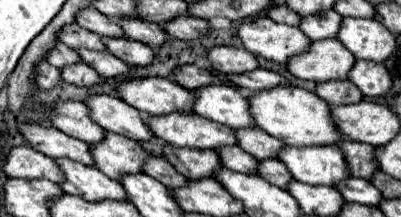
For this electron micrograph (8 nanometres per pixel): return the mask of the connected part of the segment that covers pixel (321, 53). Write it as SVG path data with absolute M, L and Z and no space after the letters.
M339 40L313 42L309 52L289 60L287 68L293 76L313 82L347 80L355 64L355 56Z

